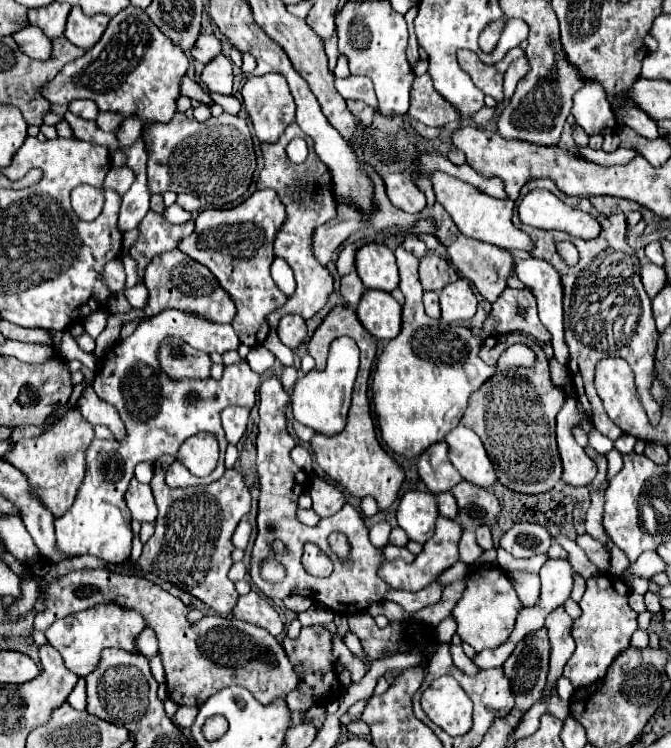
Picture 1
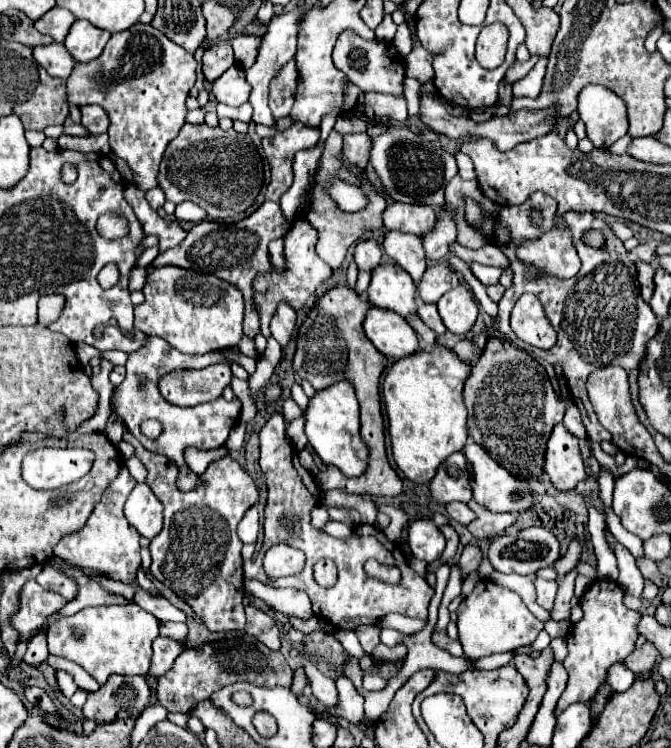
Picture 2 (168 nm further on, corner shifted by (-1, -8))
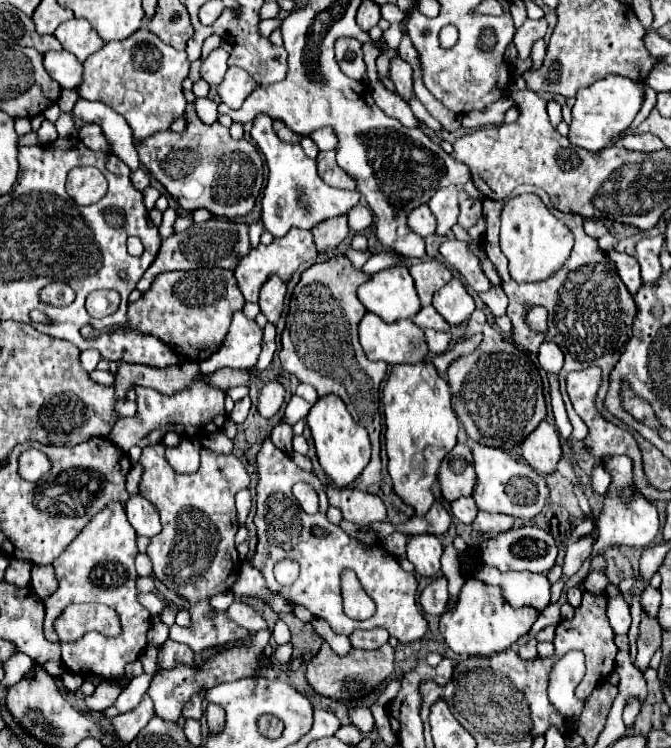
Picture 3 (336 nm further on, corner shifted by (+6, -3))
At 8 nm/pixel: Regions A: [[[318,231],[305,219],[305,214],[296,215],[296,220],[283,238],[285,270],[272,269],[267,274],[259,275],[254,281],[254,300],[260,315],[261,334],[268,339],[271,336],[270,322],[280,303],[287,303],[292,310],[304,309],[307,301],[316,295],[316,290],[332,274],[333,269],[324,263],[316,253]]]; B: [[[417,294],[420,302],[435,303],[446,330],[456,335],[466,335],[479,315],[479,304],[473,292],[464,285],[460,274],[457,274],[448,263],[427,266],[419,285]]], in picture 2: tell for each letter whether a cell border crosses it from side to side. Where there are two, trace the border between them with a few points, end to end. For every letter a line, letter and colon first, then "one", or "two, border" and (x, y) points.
A: one
B: two, border (462, 283), (448, 290), (436, 303)

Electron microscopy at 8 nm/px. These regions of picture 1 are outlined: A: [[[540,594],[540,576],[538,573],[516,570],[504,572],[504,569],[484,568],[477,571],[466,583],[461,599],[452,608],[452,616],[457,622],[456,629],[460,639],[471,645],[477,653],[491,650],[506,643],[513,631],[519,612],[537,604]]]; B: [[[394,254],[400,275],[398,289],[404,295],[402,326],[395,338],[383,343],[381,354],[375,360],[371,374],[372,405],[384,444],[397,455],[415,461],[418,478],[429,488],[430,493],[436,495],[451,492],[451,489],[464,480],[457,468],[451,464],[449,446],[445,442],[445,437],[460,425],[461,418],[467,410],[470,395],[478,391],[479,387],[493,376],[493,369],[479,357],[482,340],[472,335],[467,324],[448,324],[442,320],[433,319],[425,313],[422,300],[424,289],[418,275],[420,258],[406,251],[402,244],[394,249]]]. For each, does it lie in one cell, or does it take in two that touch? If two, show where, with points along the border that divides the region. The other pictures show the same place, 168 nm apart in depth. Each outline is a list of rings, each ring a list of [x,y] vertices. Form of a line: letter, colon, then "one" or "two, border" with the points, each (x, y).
A: two, border (508, 573), (507, 576), (524, 607)
B: two, border (444, 440), (435, 442), (415, 461)

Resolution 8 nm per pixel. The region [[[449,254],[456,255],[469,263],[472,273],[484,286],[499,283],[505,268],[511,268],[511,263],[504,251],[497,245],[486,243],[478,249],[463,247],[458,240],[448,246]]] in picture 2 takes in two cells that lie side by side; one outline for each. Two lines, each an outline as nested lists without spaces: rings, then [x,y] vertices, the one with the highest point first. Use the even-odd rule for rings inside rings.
[[[458,240],[448,246],[449,254],[456,255],[466,263],[479,263],[479,265],[494,266],[498,268],[511,268],[511,263],[504,251],[497,245],[486,243],[478,249],[463,247]]]
[[[471,263],[470,269],[472,273],[481,281],[484,286],[499,283],[500,276],[503,275],[504,269],[494,266],[479,265],[479,263]]]

